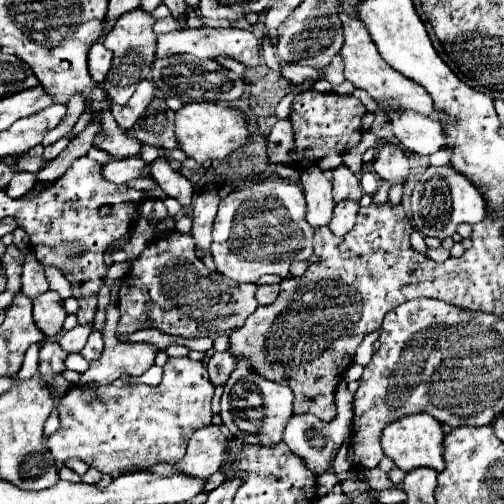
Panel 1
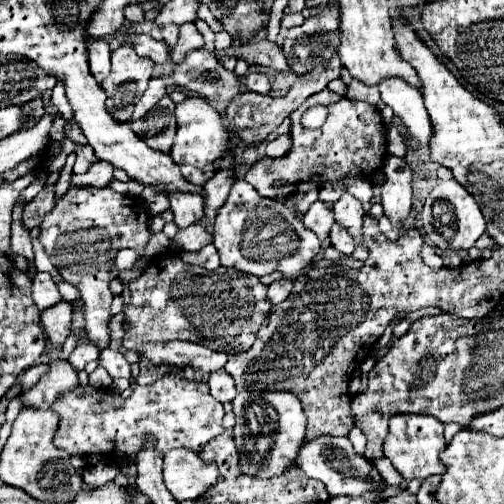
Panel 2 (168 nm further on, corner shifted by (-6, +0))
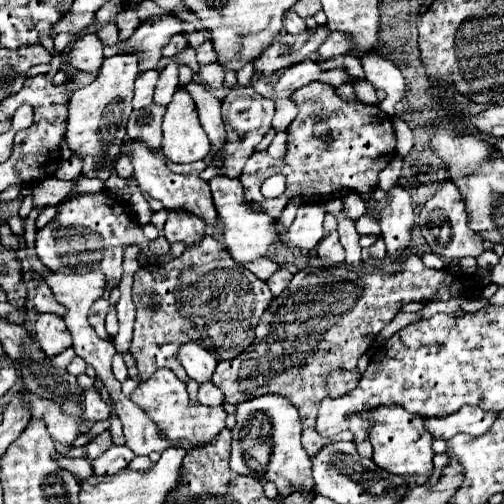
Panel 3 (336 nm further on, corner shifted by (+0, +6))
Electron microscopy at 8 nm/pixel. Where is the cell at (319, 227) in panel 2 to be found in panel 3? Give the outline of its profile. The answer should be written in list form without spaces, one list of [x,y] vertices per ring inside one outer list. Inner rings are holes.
[[[304,203],[298,207],[294,223],[280,233],[280,243],[290,249],[314,249],[324,239],[324,207],[320,203]]]

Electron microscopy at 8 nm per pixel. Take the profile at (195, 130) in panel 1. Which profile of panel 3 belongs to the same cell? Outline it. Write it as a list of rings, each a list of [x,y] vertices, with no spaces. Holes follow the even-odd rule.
[[[178,89],[172,103],[166,107],[162,123],[162,153],[174,163],[194,163],[206,159],[210,153],[210,141],[200,125],[198,111],[190,93]]]

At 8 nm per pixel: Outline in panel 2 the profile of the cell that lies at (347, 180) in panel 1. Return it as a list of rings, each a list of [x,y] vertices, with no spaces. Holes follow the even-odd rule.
[[[344,191],[342,197],[334,203],[334,215],[336,215],[336,221],[352,233],[354,241],[360,243],[360,237],[362,237],[362,217],[364,217],[362,203],[354,195]]]

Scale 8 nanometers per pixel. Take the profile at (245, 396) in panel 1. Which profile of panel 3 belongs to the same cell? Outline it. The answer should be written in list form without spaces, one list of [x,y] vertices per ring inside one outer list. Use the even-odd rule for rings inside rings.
[[[262,395],[262,397],[256,397],[256,399],[250,399],[246,403],[240,403],[238,405],[238,413],[236,413],[236,427],[232,429],[232,457],[230,457],[230,469],[236,471],[236,469],[246,469],[244,473],[246,475],[254,475],[254,477],[264,477],[266,481],[274,481],[276,487],[278,487],[278,493],[282,497],[288,497],[290,493],[294,491],[304,491],[304,493],[310,493],[314,495],[314,481],[312,481],[312,463],[310,463],[310,457],[308,453],[304,451],[302,443],[300,443],[300,417],[298,417],[298,411],[288,403],[288,399],[284,399],[282,395]],[[254,437],[268,437],[268,441],[256,441],[256,443],[266,443],[266,451],[268,455],[266,457],[256,457],[256,459],[262,459],[262,461],[256,461],[256,463],[262,463],[262,465],[256,465],[256,463],[250,463],[254,461],[248,459],[248,455],[254,455],[254,453],[248,453],[248,451],[254,451]]]

